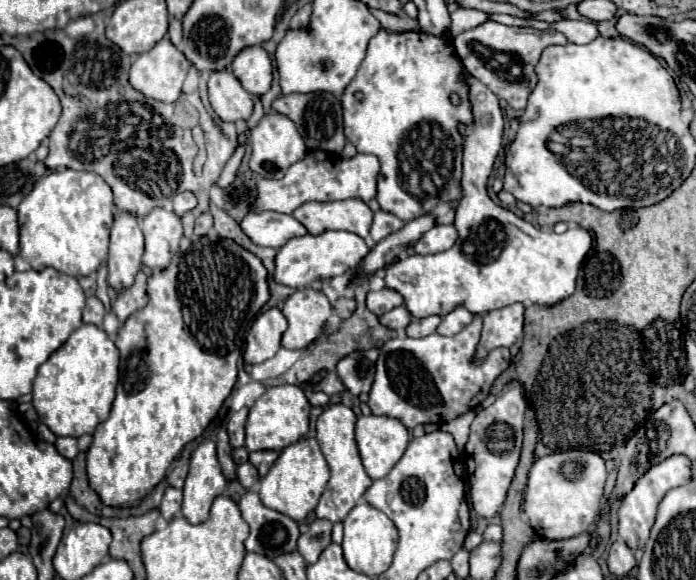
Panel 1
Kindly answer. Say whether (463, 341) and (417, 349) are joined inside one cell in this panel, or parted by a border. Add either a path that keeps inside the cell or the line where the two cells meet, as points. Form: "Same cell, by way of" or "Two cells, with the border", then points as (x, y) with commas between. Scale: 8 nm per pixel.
Same cell, by way of (437, 342)

